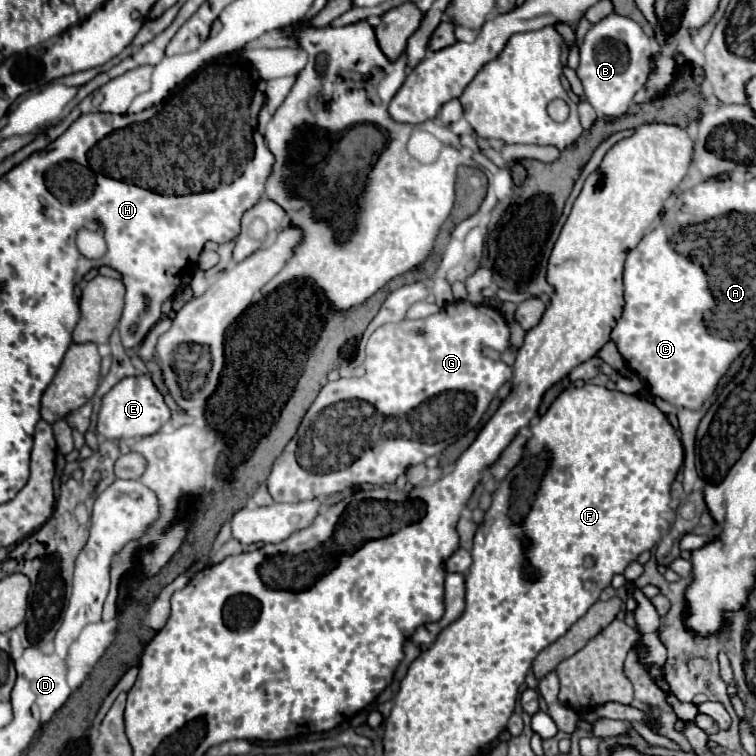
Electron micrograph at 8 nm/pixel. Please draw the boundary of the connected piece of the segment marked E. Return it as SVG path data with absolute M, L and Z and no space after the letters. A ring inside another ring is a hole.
M152 374L128 376L122 378L110 392L102 398L102 408L98 414L98 432L106 440L126 440L126 438L144 438L154 436L162 424L170 422L172 412L160 394L160 390L152 382Z

